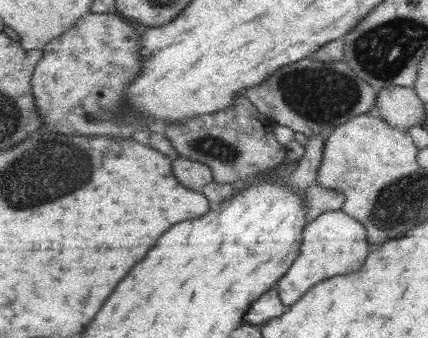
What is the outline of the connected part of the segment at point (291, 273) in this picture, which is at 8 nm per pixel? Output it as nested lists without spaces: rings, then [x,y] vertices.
[[[340,210],[329,211],[318,215],[303,228],[303,241],[295,261],[289,266],[287,273],[276,283],[278,296],[285,307],[293,305],[302,295],[316,283],[359,271],[365,263],[372,247],[365,239],[366,229],[362,223]]]

